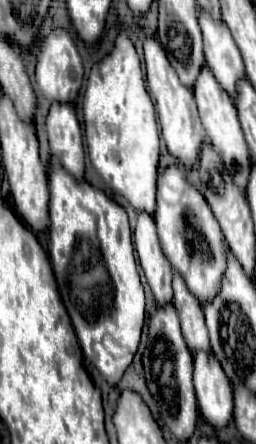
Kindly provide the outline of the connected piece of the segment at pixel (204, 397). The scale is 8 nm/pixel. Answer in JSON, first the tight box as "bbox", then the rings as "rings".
{"bbox":[194,352,234,428],"rings":[[[212,352],[194,354],[194,388],[202,418],[214,428],[224,428],[234,410],[232,384]]]}

